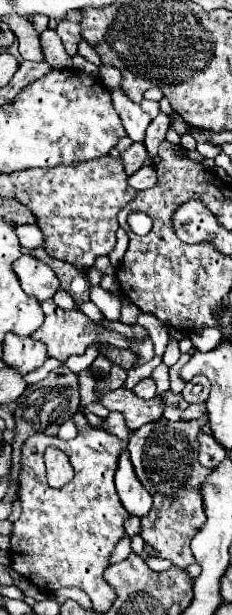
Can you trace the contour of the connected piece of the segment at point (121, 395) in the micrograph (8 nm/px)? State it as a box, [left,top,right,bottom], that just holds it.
[98,386,162,432]

